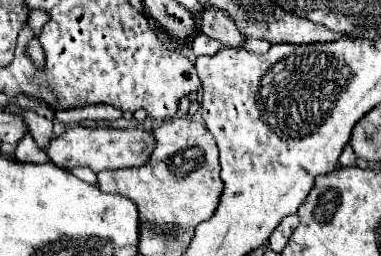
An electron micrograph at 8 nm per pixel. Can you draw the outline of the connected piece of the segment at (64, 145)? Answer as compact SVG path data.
M71 127L61 137L55 137L51 145L45 149L51 161L63 169L73 167L89 167L93 171L103 169L123 169L123 167L141 167L149 161L155 147L155 137L151 131L141 127L129 129L109 129L109 127Z

